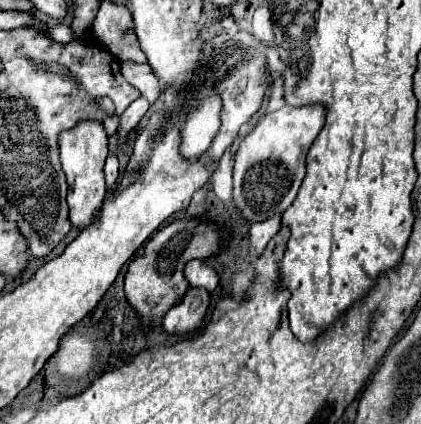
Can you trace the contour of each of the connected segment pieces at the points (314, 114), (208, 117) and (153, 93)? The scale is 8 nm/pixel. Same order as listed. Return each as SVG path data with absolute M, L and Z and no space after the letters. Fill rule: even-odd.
M289 106L265 114L257 128L245 136L233 166L233 200L249 222L261 222L277 212L283 212L305 178L305 154L325 124L323 106Z
M215 94L205 98L203 106L193 110L181 130L181 154L185 158L201 156L213 142L219 130L221 98Z
M121 62L121 74L123 78L141 92L149 102L155 102L161 94L161 82L153 74L149 64L135 64L135 62Z

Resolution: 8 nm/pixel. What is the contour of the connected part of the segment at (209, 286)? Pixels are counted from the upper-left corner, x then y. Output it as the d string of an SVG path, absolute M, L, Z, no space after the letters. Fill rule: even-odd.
M191 260L185 266L185 278L193 288L205 288L209 292L213 292L219 284L219 274L209 268L203 260Z

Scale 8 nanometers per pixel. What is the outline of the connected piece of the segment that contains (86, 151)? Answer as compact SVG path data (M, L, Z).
M81 120L75 128L59 134L59 156L69 184L67 204L69 204L69 220L73 228L89 226L93 222L91 218L95 216L95 212L101 208L101 202L105 200L107 186L103 178L103 164L109 154L107 144L109 138L105 134L105 128L97 120Z

